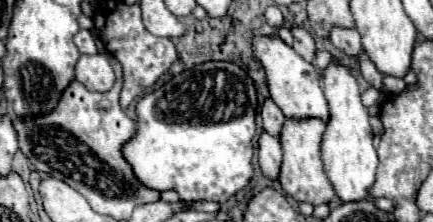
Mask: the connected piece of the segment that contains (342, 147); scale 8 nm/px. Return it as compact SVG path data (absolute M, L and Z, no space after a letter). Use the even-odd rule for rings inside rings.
M339 58L323 68L321 74L325 98L329 102L329 122L321 142L321 156L325 172L343 202L355 202L367 196L367 188L375 182L377 170L377 152L373 148L373 132L369 126L367 108L361 104L359 82L353 76L353 70L345 66Z

